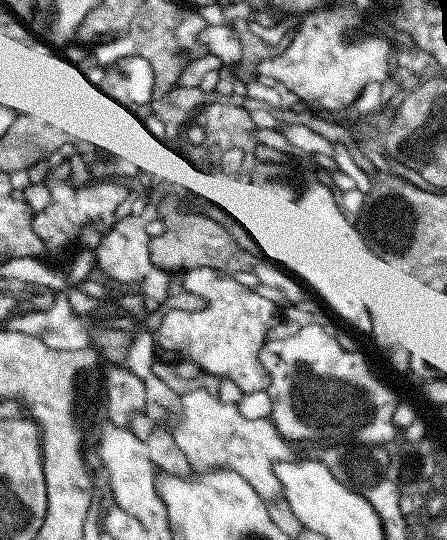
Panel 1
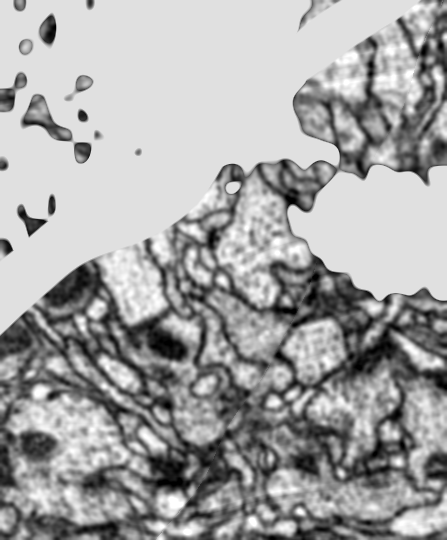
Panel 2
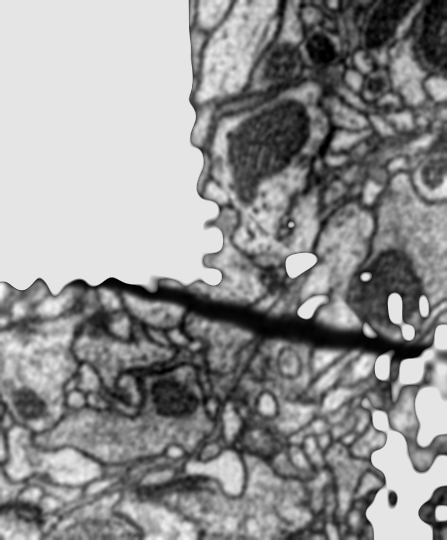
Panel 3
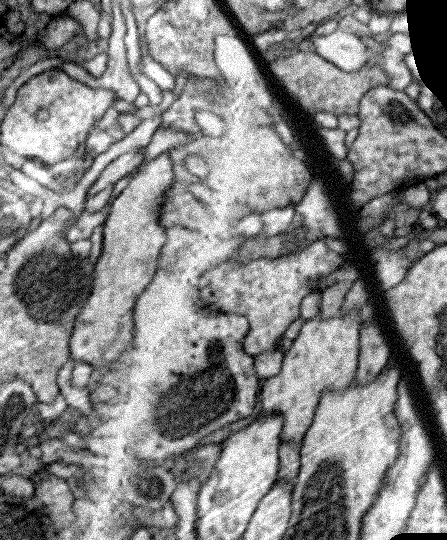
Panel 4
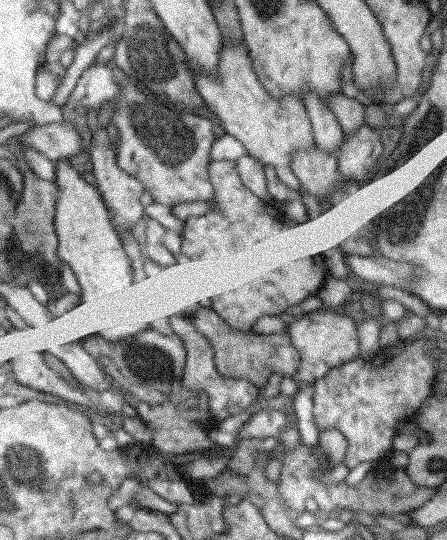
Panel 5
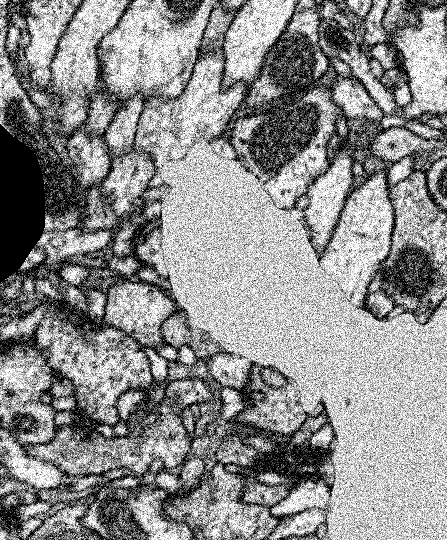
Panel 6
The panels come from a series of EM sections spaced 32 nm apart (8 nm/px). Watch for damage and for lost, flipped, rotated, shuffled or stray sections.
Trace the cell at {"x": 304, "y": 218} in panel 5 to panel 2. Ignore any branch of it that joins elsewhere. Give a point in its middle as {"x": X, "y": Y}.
{"x": 305, "y": 203}

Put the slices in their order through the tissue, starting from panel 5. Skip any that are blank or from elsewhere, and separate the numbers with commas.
5, 6, 2, 1, 3, 4

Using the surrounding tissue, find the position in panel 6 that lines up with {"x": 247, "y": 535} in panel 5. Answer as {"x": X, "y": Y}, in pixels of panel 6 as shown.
{"x": 217, "y": 500}

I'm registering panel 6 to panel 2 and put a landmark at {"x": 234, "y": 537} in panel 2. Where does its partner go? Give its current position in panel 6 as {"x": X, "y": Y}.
{"x": 225, "y": 489}

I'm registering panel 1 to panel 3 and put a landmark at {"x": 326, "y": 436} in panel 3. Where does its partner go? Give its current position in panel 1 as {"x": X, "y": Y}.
{"x": 244, "y": 90}

